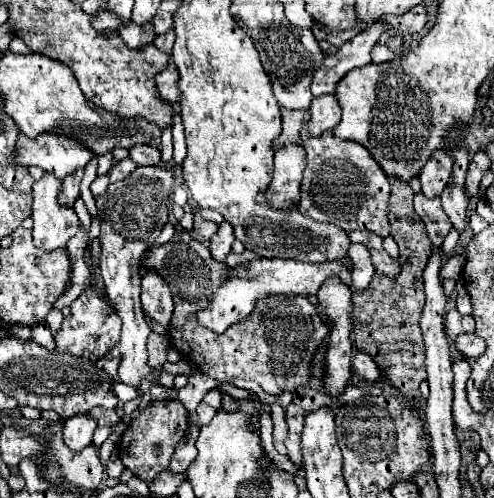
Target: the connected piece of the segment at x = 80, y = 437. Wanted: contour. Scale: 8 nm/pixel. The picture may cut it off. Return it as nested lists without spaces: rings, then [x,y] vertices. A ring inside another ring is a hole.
[[[76,414],[68,420],[64,420],[64,444],[78,452],[78,450],[84,450],[86,446],[92,444],[92,434],[96,430],[96,420],[88,414]]]

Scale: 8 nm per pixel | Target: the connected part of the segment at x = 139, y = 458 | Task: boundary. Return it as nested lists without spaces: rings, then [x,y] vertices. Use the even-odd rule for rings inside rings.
[[[158,400],[150,402],[138,416],[132,416],[128,428],[118,442],[120,460],[124,466],[144,482],[154,482],[154,478],[168,468],[172,452],[178,440],[186,434],[188,412],[180,400]]]

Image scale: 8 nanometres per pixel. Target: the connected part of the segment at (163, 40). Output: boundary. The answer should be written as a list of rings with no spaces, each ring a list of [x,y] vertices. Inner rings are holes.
[[[170,28],[168,32],[164,32],[164,34],[160,34],[160,36],[156,36],[156,46],[162,50],[162,52],[168,52],[170,54],[170,50],[172,50],[172,44],[174,44],[174,30]]]

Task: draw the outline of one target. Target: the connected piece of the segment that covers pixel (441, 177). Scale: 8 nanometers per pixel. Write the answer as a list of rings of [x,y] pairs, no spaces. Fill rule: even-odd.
[[[436,150],[432,158],[428,158],[426,166],[420,170],[420,182],[422,192],[430,198],[436,198],[442,194],[448,178],[452,174],[452,160],[444,150]]]

